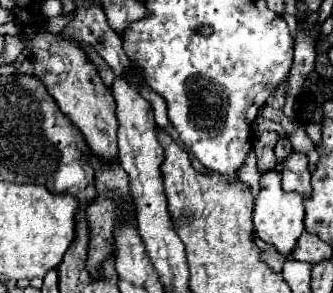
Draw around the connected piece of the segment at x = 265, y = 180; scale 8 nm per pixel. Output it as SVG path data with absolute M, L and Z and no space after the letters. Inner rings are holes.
M270 169L260 175L260 191L258 191L256 205L254 205L254 227L256 227L256 235L262 241L274 245L282 255L288 255L292 251L292 247L296 245L296 239L304 231L302 197L298 197L296 193L286 193L282 189L280 169Z

